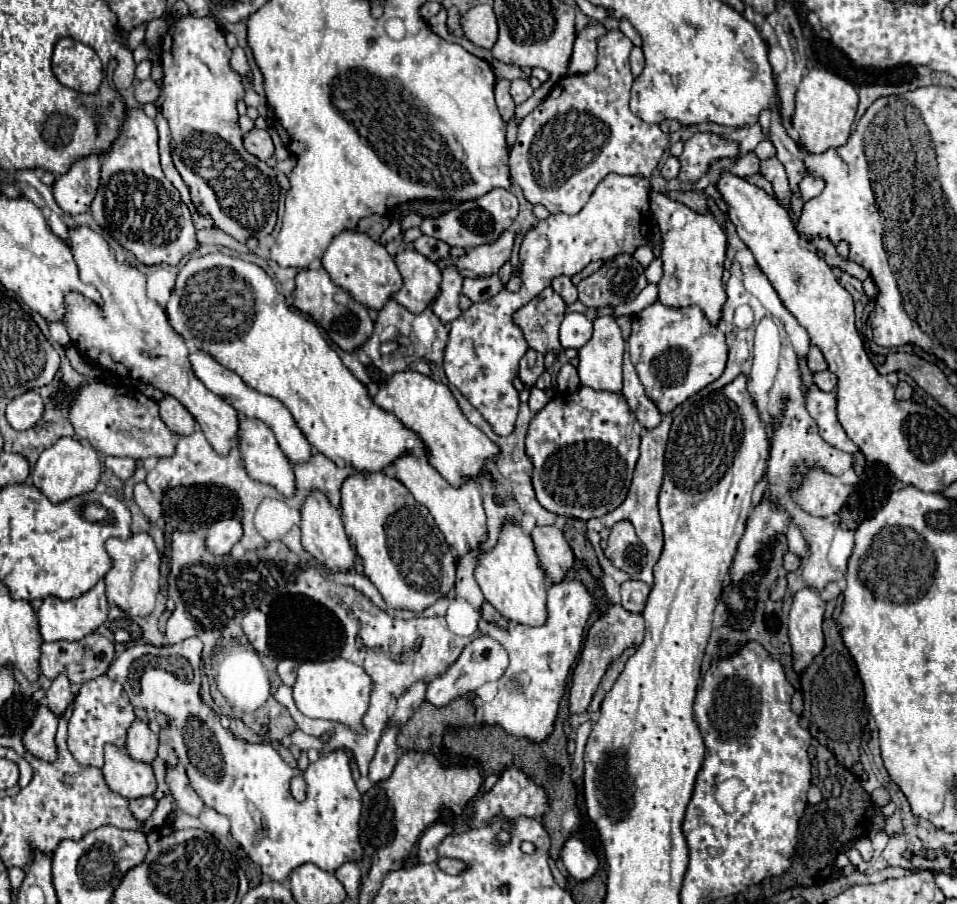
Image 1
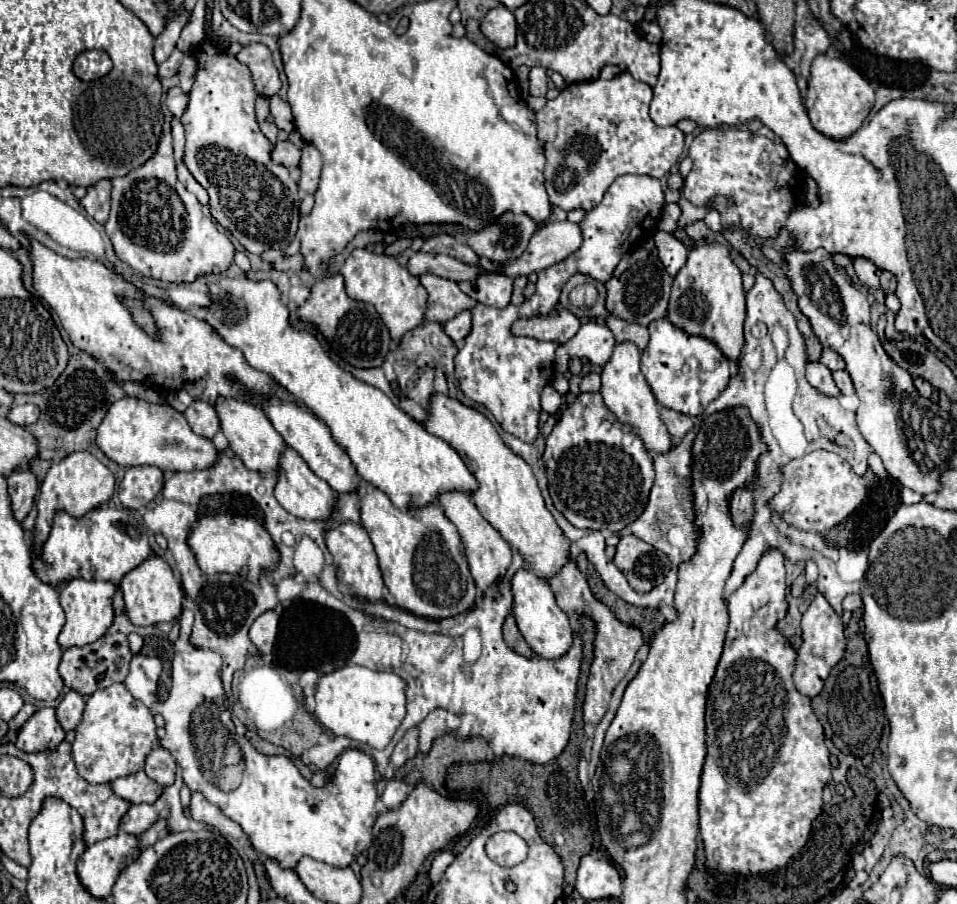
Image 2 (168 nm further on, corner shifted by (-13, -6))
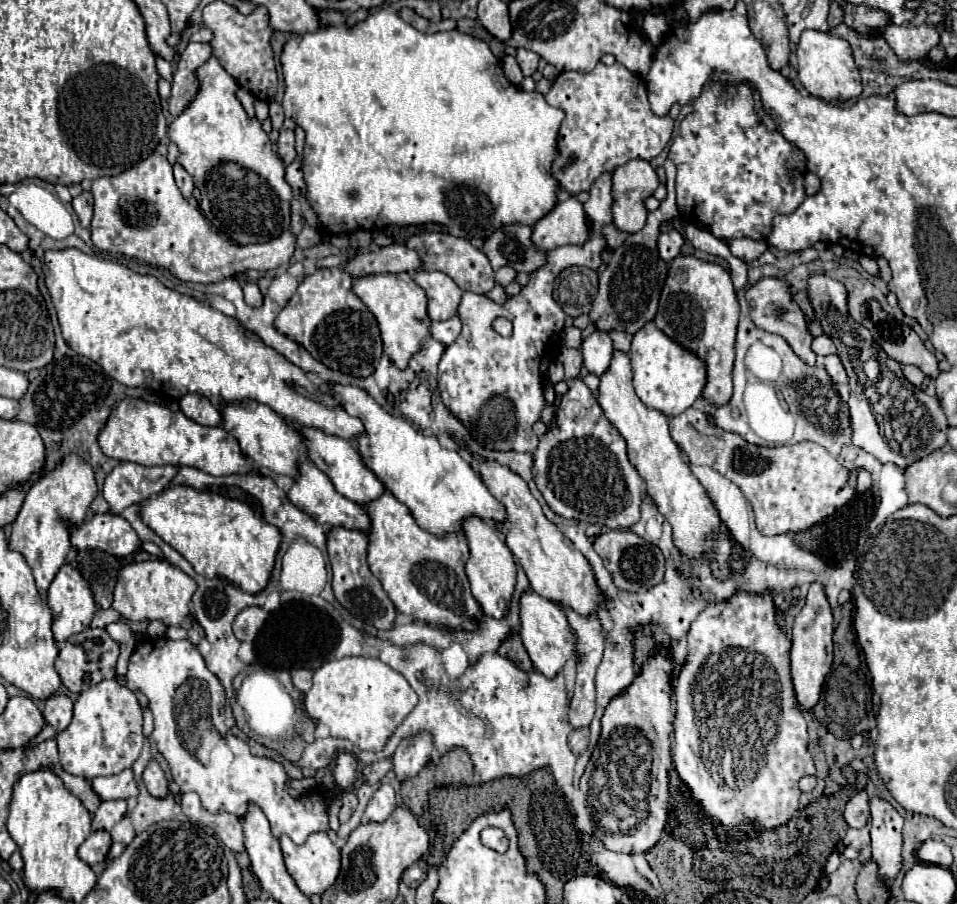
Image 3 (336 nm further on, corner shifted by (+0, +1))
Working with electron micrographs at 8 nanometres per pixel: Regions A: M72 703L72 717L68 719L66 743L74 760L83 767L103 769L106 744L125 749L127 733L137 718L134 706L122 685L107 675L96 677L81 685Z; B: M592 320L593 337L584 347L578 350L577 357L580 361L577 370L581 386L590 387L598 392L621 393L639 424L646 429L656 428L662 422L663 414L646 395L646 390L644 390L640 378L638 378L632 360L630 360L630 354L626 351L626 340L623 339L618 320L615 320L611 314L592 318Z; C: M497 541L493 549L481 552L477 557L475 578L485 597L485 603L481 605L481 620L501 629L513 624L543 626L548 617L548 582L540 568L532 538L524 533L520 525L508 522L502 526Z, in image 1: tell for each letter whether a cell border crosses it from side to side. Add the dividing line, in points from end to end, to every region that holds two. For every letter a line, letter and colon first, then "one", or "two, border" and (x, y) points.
A: one
B: two, border (625, 350), (622, 355), (622, 393)
C: two, border (485, 602), (489, 602), (510, 624)

